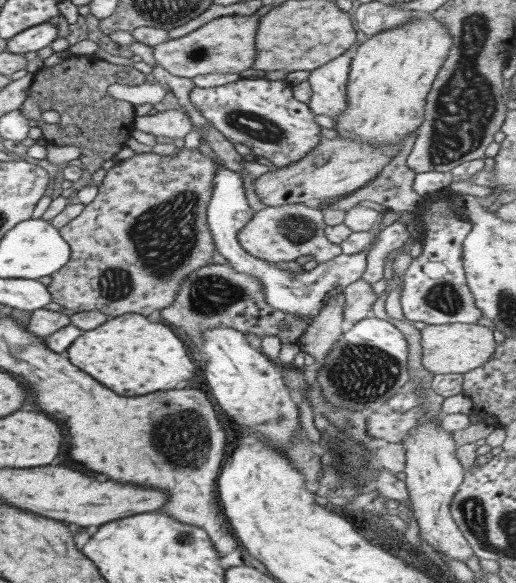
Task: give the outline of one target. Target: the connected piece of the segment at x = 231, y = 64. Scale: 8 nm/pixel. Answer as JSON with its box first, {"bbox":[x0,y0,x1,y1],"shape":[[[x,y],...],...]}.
{"bbox":[152,16,260,78],"shape":[[[224,16],[216,18],[186,36],[168,40],[152,48],[156,64],[174,77],[195,78],[204,74],[238,74],[252,69],[256,60],[256,30],[260,17]]]}

